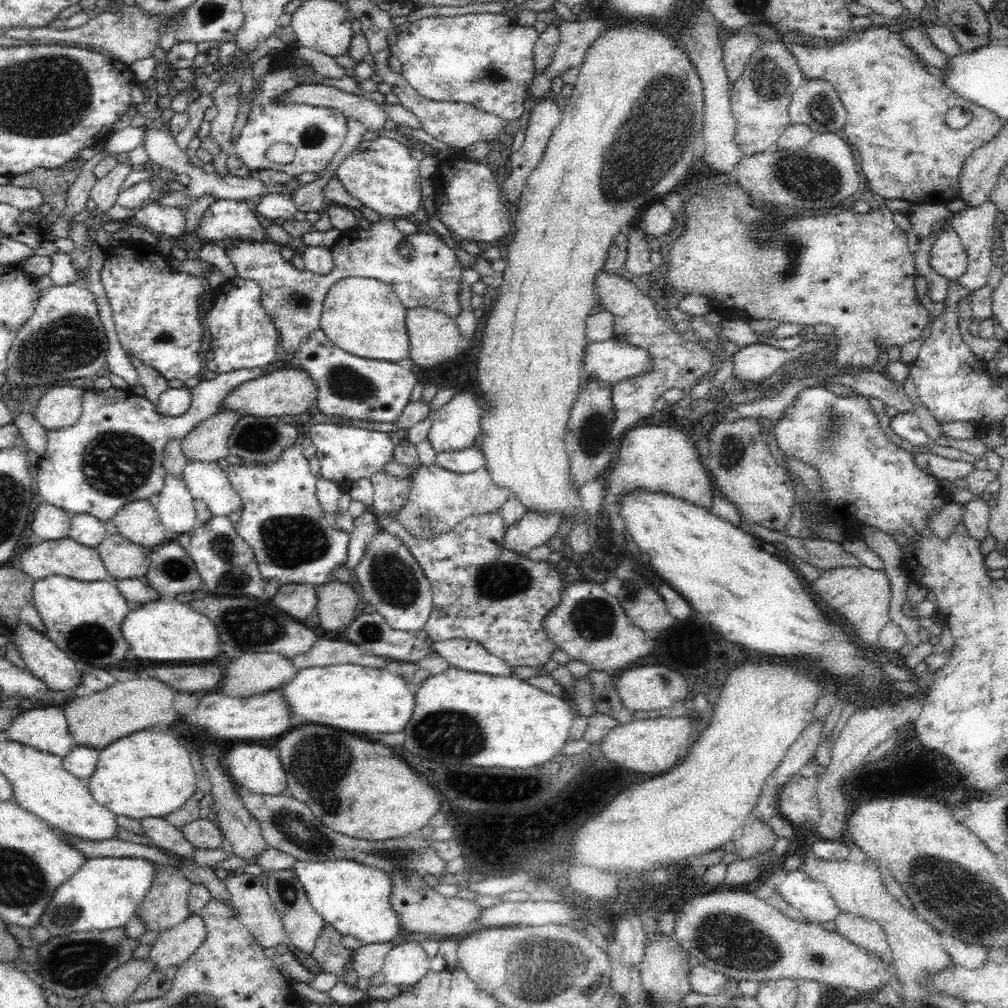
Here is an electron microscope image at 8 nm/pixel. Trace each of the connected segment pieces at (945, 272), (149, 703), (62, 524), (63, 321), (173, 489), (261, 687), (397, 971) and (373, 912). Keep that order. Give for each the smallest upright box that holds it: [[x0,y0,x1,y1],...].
[[929,228,967,281],[64,672,178,752],[30,503,71,540],[5,282,108,386],[155,470,196,535],[218,652,297,698],[383,942,429,989],[291,858,400,945]]

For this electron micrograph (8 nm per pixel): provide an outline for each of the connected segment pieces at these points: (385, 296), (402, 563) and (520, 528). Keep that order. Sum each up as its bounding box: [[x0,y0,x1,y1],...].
[[319,277,409,363],[354,531,434,635],[501,513,561,556]]

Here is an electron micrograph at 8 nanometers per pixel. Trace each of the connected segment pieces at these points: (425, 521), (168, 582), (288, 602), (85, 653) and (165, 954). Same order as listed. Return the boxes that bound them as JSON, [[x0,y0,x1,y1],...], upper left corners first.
[[391,464,510,540],[145,542,202,598],[273,585,318,620],[32,574,130,668],[147,914,205,972]]

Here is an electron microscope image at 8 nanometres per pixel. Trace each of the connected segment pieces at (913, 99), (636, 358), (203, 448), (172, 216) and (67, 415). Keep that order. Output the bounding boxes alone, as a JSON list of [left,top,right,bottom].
[[782,26,1005,205],[583,338,653,386],[182,407,242,463],[134,201,186,238],[36,385,84,430]]

